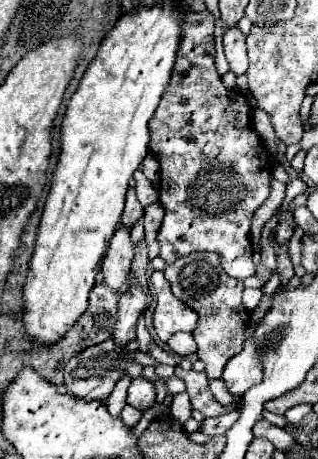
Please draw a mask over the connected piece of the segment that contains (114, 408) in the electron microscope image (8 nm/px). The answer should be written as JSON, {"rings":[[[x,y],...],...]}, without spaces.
{"rings":[[[122,376],[122,380],[118,380],[114,392],[112,392],[110,398],[106,400],[106,406],[108,406],[108,412],[110,412],[110,414],[118,416],[118,414],[122,412],[122,408],[126,406],[126,390],[128,390],[128,386],[130,386],[130,380],[132,380],[132,378],[128,378],[128,376],[124,378],[124,376]]]}

